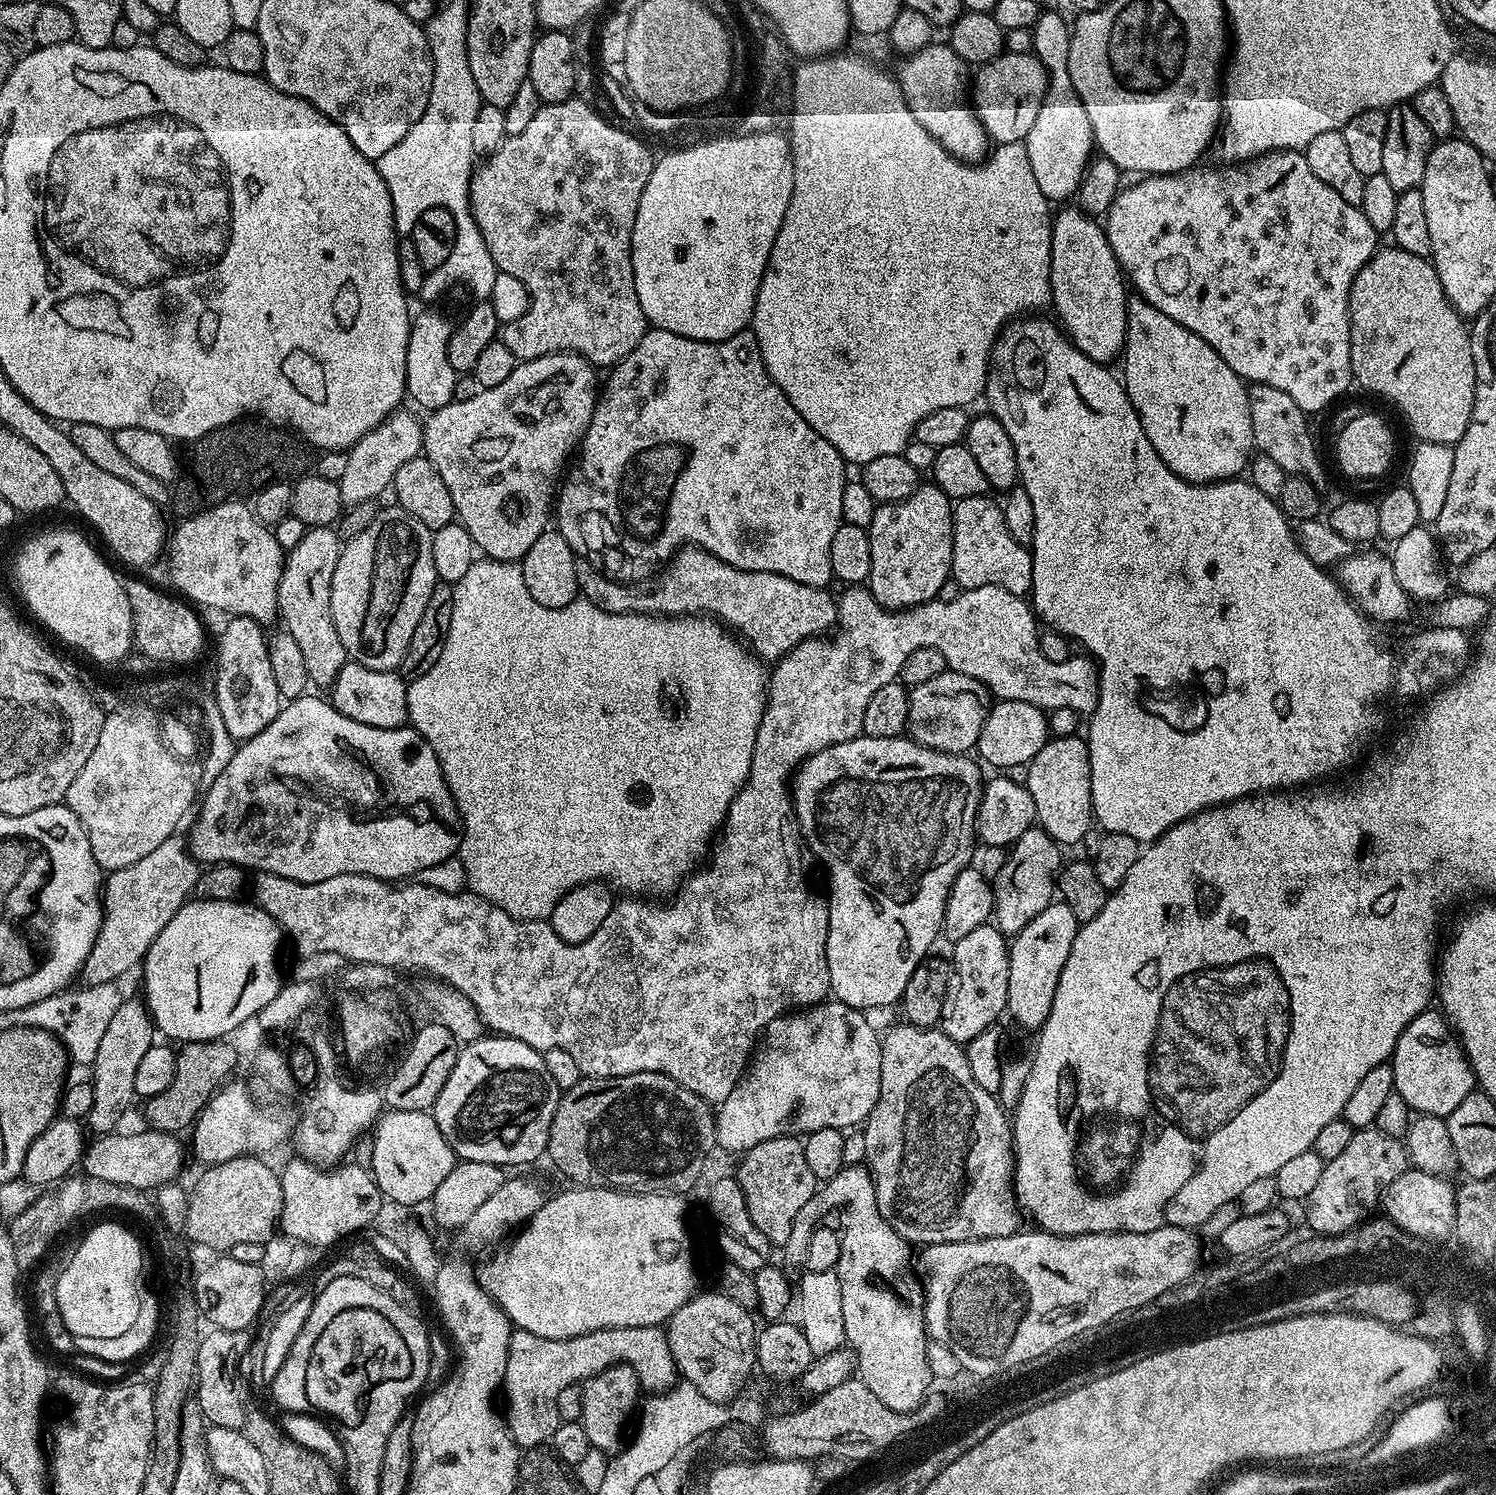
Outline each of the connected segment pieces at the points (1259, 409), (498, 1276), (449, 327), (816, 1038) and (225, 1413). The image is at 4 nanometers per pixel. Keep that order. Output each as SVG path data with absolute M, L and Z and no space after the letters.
M1252 384L1248 388L1248 401L1253 445L1263 455L1274 458L1274 462L1278 462L1288 476L1300 476L1311 484L1323 485L1324 464L1320 461L1320 452L1308 429L1309 417L1300 409L1298 402L1294 402L1286 390L1277 390L1265 384Z
M568 1186L565 1192L545 1199L544 1204L532 1215L527 1225L511 1237L512 1245L505 1252L478 1268L478 1279L496 1301L496 1305L508 1315L508 1319L521 1332L538 1334L538 1338L574 1338L603 1328L637 1328L638 1326L663 1325L686 1301L697 1295L696 1256L692 1253L692 1236L688 1233L688 1220L684 1217L684 1204L679 1195L667 1192L617 1192L614 1188L581 1188Z
M428 306L425 312L420 312L411 317L410 327L408 329L408 345L406 346L406 396L410 401L413 400L420 408L425 408L425 413L431 414L437 412L442 406L452 403L456 392L456 380L458 374L454 366L450 366L448 357L448 347L454 327L453 321L448 321L440 312L435 312L435 307Z
M839 1002L828 1003L813 1004L807 1011L785 1014L770 1021L764 1028L744 1075L740 1077L734 1090L730 1090L728 1097L719 1101L716 1142L721 1149L743 1154L770 1138L799 1137L823 1128L852 1130L868 1119L880 1093L881 1037L878 1032L876 1036L871 1022L864 1017L867 1015L861 1009Z
M217 1328L205 1331L200 1337L194 1399L200 1404L205 1421L213 1428L243 1429L244 1419L248 1417L248 1392L240 1377L240 1359L248 1352L248 1335L247 1331Z

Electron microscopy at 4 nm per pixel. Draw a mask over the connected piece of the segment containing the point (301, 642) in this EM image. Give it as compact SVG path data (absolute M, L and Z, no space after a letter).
M335 527L308 528L301 541L293 548L287 549L282 578L278 582L279 619L282 624L284 620L283 627L302 649L306 662L306 674L313 685L330 686L338 678L342 666L350 660L348 652L342 646L342 638L338 638L338 630L334 630L334 618L330 614L330 586L334 578L334 566L338 566L341 547L342 541L337 536Z

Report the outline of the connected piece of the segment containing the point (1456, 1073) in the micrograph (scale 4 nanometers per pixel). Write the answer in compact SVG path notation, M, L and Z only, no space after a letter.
M1425 1010L1408 1023L1406 1030L1402 1030L1402 1034L1398 1038L1395 1050L1392 1051L1390 1063L1394 1070L1395 1095L1401 1096L1408 1104L1409 1109L1421 1116L1447 1118L1451 1112L1458 1110L1462 1098L1469 1096L1477 1087L1476 1075L1472 1073L1472 1067L1466 1058L1464 1048L1457 1040L1448 1021L1436 1010Z

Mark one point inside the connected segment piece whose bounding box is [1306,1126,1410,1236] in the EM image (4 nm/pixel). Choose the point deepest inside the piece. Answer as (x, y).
(1352, 1186)

